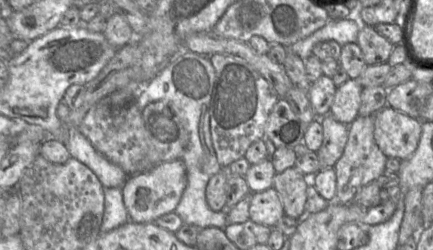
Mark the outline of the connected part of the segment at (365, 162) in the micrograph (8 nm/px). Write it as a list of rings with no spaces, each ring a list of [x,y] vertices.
[[[357,116],[348,126],[348,140],[343,154],[334,166],[336,174],[336,200],[341,204],[353,201],[360,189],[374,182],[384,171],[387,157],[379,149],[374,139],[373,116]]]

